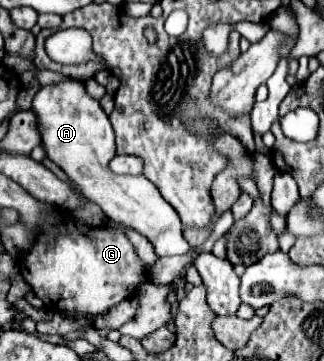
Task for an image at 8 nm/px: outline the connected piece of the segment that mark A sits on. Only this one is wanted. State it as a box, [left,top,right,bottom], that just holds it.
[32,80,194,256]

